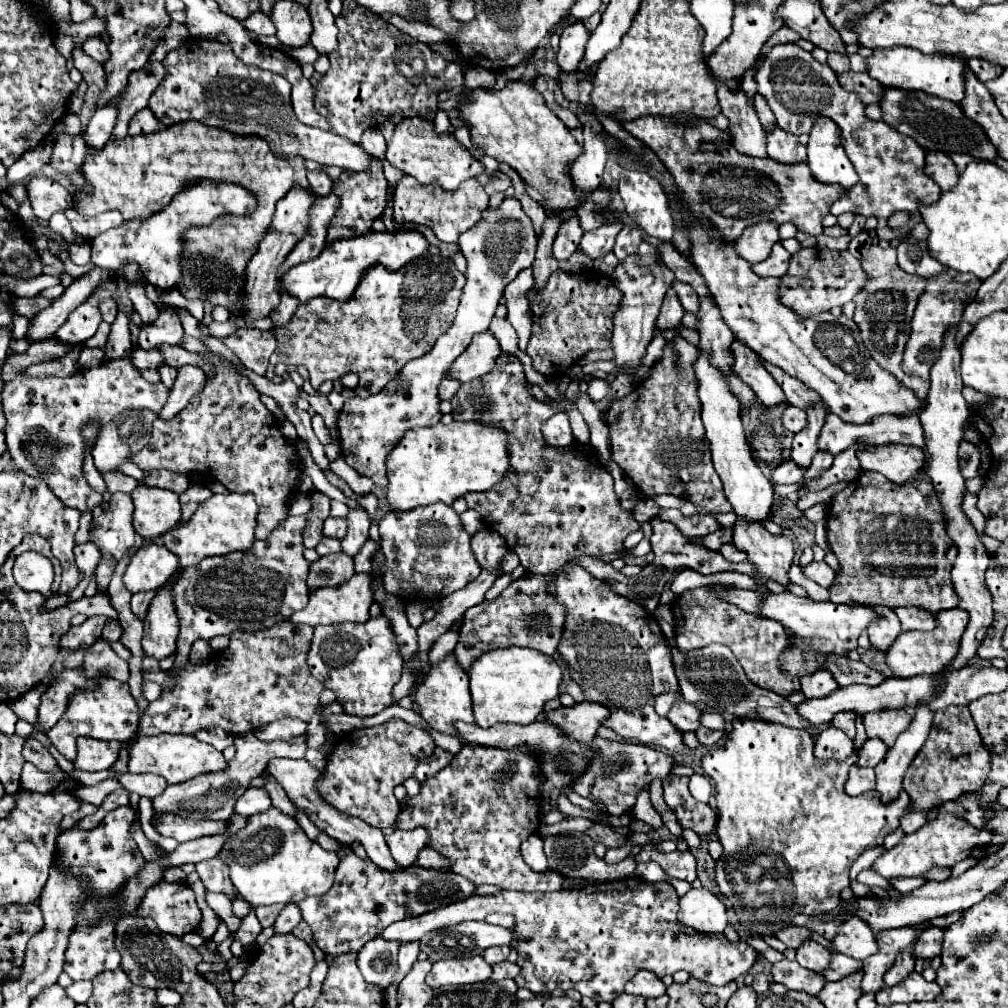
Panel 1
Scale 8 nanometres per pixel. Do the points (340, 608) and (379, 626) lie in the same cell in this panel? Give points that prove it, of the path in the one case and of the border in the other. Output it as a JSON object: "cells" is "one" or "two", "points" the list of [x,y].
{"cells":"two","points":[[314,627],[317,627],[318,625],[335,625],[338,623],[345,622],[360,624],[366,623],[366,621],[369,621],[371,618]]}

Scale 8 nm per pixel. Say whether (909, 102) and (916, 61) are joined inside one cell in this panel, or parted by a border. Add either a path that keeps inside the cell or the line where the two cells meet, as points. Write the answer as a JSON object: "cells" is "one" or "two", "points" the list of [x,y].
{"cells":"two","points":[[884,88],[894,88],[895,90],[909,92],[919,91],[923,94],[931,95],[933,98],[961,104]]}

